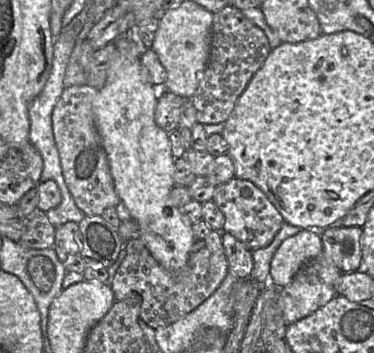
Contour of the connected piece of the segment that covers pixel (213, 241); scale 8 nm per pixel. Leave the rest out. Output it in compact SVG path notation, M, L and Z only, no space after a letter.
M212 230L206 238L196 240L185 266L173 272L164 269L157 262L140 236L128 241L125 248L127 254L111 283L114 298L121 301L131 293L139 294L142 298L140 319L155 330L170 325L195 310L219 287L229 271L220 231Z

